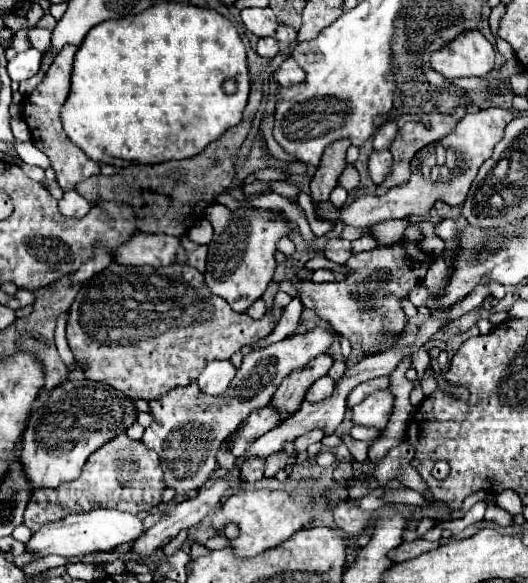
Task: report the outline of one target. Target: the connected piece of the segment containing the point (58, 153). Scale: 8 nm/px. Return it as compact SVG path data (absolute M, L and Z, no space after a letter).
M67 45L63 47L63 51L59 51L59 55L55 57L55 61L51 63L45 79L35 87L35 91L31 95L25 97L25 105L23 105L23 115L25 115L25 123L31 131L31 139L35 143L35 147L39 147L49 159L51 159L51 167L57 173L57 183L63 191L73 191L77 183L81 183L87 177L99 175L99 163L91 161L63 131L61 127L61 119L59 119L59 109L63 107L67 95L69 95L69 85L71 85L71 71L73 71L73 55L75 55L77 47L75 45Z

